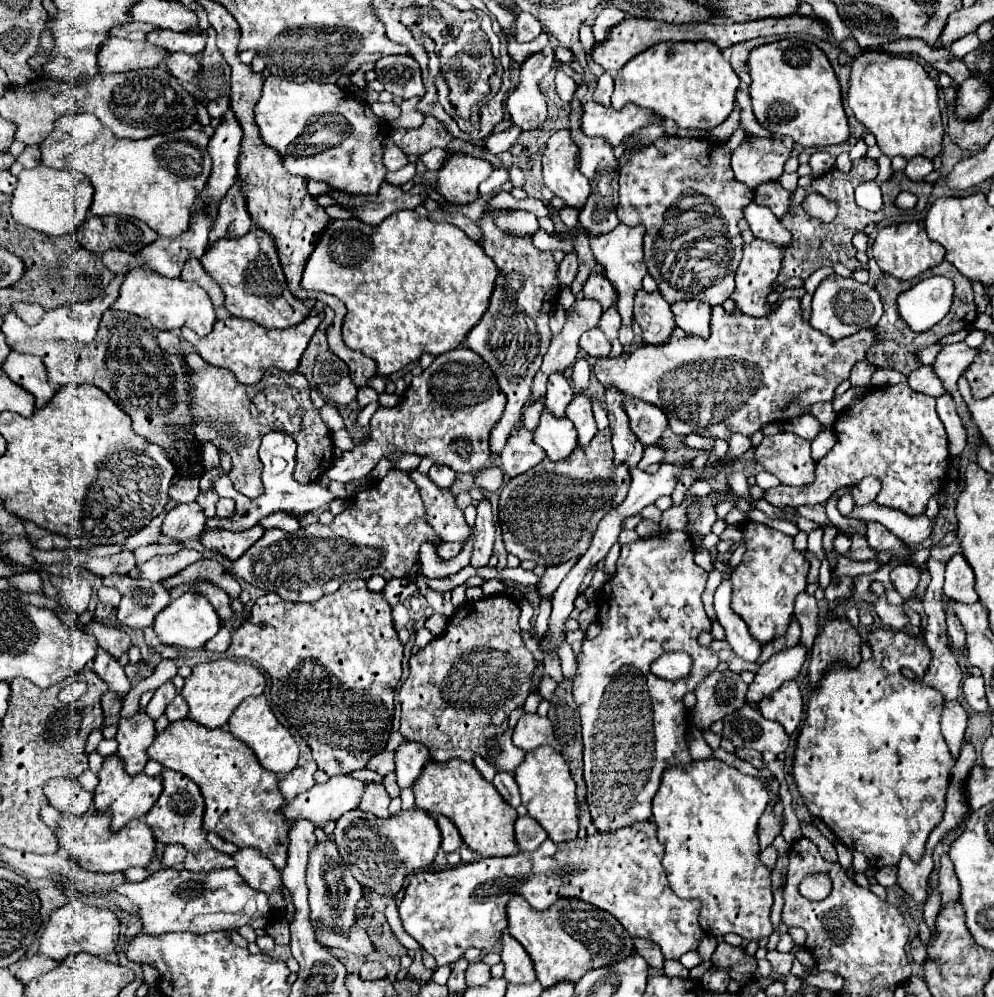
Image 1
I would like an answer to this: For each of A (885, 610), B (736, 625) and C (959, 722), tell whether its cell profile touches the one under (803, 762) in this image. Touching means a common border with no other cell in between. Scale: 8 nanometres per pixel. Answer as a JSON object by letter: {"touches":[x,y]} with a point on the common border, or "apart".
{"A":{"touches":[893,629]},"B":"apart","C":{"touches":[940,720]}}

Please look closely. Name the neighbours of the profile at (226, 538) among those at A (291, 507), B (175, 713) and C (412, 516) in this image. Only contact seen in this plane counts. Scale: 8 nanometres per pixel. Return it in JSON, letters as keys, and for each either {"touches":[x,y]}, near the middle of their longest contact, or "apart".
{"A":{"touches":[231,530]},"B":"apart","C":{"touches":[251,547]}}

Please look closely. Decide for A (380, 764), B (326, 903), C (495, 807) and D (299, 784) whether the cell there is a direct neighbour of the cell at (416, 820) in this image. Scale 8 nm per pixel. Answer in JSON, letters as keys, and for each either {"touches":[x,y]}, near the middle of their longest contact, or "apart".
{"A":"apart","B":{"touches":[346,864]},"C":{"touches":[424,810]},"D":"apart"}

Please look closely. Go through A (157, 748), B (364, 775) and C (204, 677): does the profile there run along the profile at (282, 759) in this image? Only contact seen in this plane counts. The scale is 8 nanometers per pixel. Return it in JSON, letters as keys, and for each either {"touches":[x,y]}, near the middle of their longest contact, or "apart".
{"A":{"touches":[253,753]},"B":"apart","C":{"touches":[241,702]}}

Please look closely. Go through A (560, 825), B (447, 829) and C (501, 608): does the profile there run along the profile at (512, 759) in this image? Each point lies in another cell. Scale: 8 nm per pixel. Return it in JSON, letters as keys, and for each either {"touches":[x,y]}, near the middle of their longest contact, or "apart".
{"A":{"touches":[521,763]},"B":"apart","C":{"touches":[494,736]}}

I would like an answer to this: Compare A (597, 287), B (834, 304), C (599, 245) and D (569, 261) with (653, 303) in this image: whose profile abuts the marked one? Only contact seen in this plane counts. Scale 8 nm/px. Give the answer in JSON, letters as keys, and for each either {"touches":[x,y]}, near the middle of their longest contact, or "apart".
{"A":"apart","B":"apart","C":{"touches":[633,299]},"D":"apart"}

